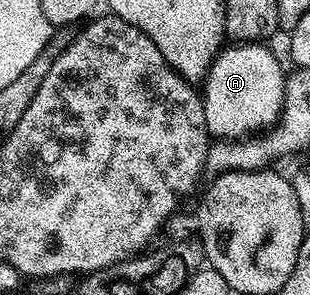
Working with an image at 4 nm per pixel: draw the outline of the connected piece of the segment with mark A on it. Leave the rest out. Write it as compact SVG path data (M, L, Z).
M232 44L217 54L211 69L208 70L208 77L202 82L202 97L209 135L222 140L236 140L275 123L284 105L286 70L280 67L279 60L267 50L268 48L264 44Z

